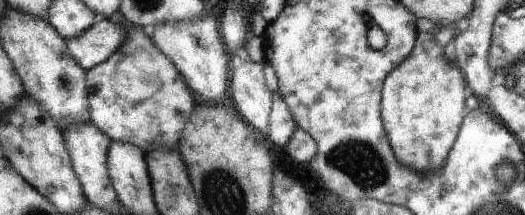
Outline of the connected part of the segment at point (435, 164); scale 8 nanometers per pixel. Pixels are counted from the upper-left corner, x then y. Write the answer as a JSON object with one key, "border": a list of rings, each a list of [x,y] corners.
{"border":[[[434,31],[420,32],[412,53],[397,65],[381,83],[381,118],[390,145],[399,163],[419,172],[433,172],[440,169],[446,161],[457,138],[460,124],[464,119],[466,95],[464,95],[464,76],[456,65],[444,61],[442,47],[435,39]]]}

